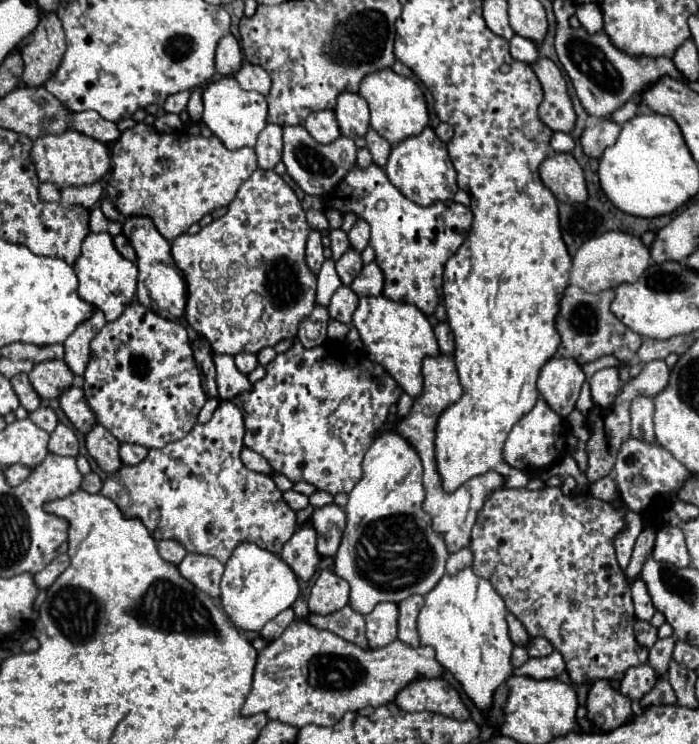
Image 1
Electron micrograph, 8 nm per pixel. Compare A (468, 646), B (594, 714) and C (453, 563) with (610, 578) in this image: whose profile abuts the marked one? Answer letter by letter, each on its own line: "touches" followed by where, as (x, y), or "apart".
A: touches (492, 586)
B: touches (602, 678)
C: touches (472, 555)

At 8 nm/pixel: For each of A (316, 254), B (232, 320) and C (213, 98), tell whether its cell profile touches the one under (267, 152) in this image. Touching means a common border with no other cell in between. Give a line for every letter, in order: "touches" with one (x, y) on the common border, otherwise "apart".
A: apart
B: touches (265, 168)
C: touches (258, 135)

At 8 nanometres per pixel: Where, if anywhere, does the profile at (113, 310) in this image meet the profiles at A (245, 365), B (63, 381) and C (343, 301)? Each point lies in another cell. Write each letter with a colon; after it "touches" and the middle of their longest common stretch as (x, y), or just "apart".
A: apart
B: apart
C: apart

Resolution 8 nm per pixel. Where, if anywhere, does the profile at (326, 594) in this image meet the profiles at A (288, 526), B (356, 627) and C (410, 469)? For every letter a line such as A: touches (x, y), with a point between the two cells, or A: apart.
A: apart
B: touches (330, 613)
C: touches (346, 582)

